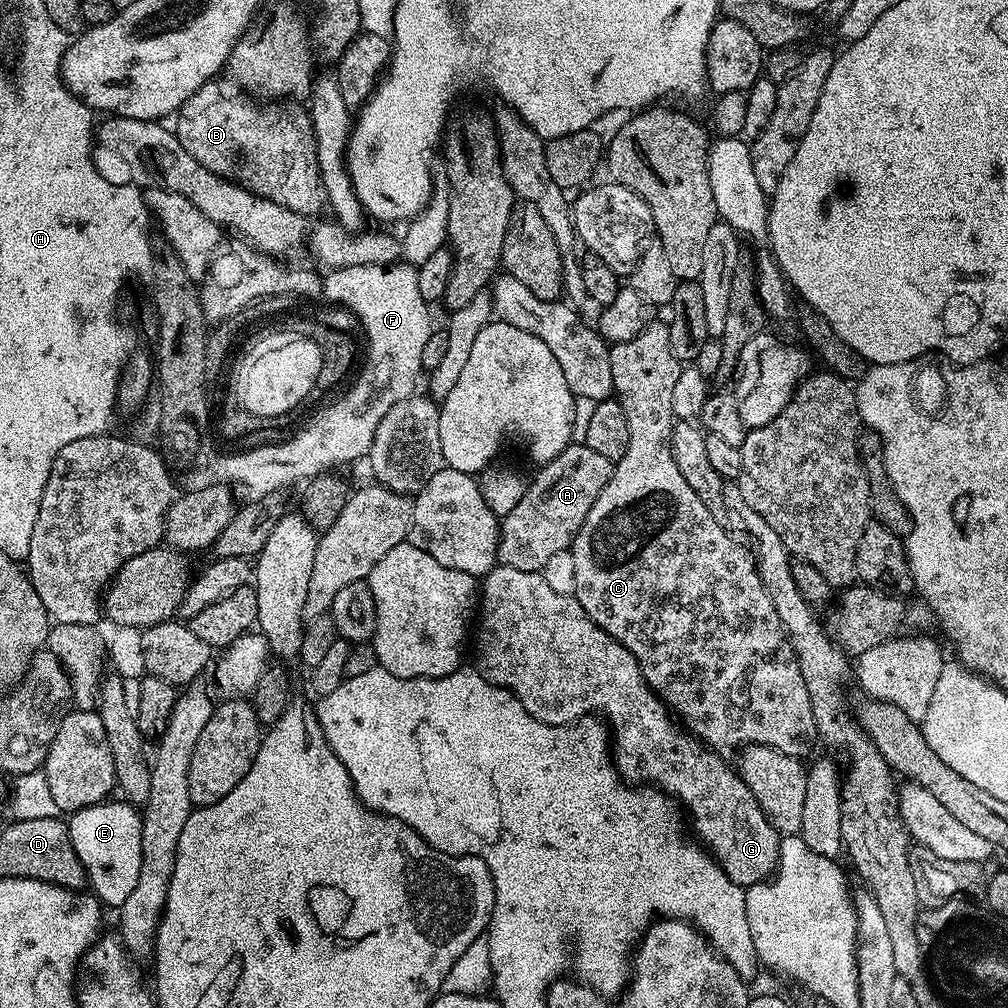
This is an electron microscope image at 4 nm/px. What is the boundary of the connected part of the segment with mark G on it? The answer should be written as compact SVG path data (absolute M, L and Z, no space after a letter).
M497 566L483 577L482 591L478 596L478 616L480 612L480 629L475 629L474 640L476 636L476 664L480 675L485 676L492 684L503 685L512 695L518 698L518 702L522 702L522 706L534 718L538 718L547 724L557 726L567 726L583 717L599 714L610 725L610 740L614 745L614 763L617 772L625 781L631 782L636 786L656 786L661 789L669 797L678 799L684 803L683 811L692 815L692 828L696 831L695 839L710 853L713 860L720 865L720 868L730 878L730 882L740 885L741 888L747 890L754 884L760 883L761 880L767 880L775 873L776 866L780 862L780 841L781 833L776 831L776 827L772 825L772 821L765 816L762 806L758 806L758 802L754 798L754 794L750 794L750 786L746 786L744 779L740 777L739 771L735 767L732 768L726 764L721 755L706 750L705 745L701 744L695 736L689 734L679 723L672 724L673 717L670 715L670 709L646 682L646 678L642 674L640 664L634 658L634 654L630 654L630 650L626 650L626 646L619 644L610 634L606 634L606 630L602 630L595 624L586 614L586 610L582 610L582 606L577 602L575 595L567 596L566 594L554 594L554 590L550 590L550 586L546 586L546 578L540 572L527 572L526 570L514 570L507 566Z

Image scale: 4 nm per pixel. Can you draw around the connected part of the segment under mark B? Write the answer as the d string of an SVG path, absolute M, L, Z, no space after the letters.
M208 80L182 104L178 112L178 127L174 132L178 142L185 147L198 163L210 172L227 175L240 152L246 154L246 176L242 178L245 187L256 196L266 197L286 205L295 213L314 216L324 204L323 188L320 185L320 167L317 160L317 138L314 137L313 120L307 107L296 100L278 100L260 104L245 89L232 80L218 82Z

